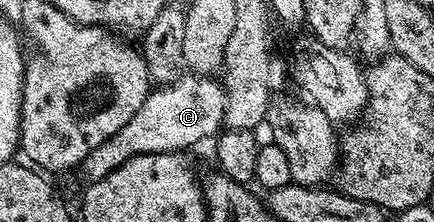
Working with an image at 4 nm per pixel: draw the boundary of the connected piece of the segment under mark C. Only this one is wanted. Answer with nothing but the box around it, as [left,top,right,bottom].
[82,74,226,182]

